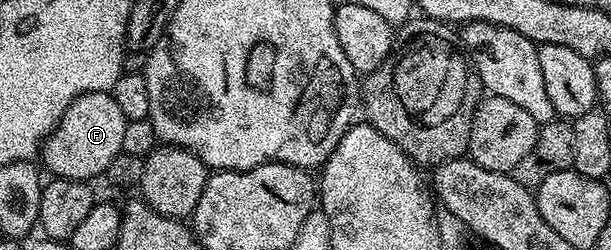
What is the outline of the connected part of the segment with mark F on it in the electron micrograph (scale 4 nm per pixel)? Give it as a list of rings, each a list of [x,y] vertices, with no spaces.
[[[88,92],[80,95],[67,108],[60,127],[44,141],[40,151],[40,159],[45,164],[43,167],[48,168],[57,179],[88,182],[98,175],[101,177],[114,158],[123,153],[122,141],[127,125],[128,120],[111,93]]]

